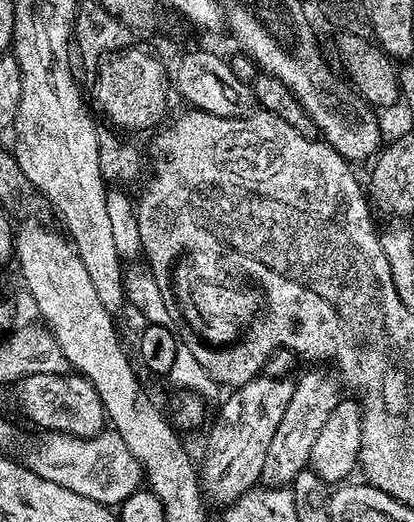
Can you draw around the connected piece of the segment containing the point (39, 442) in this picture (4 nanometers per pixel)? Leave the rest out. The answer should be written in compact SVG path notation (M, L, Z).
M104 430L89 438L44 431L28 446L21 460L29 470L33 470L33 474L41 474L41 478L49 478L49 482L57 482L57 486L81 494L81 498L93 498L93 502L98 504L118 506L141 487L137 458L133 458L129 446L125 446L114 430Z

